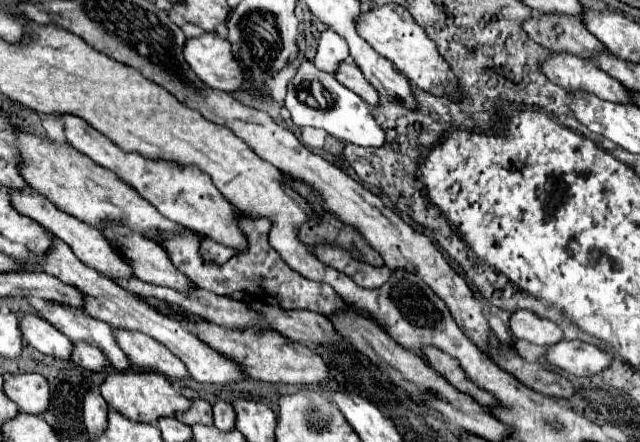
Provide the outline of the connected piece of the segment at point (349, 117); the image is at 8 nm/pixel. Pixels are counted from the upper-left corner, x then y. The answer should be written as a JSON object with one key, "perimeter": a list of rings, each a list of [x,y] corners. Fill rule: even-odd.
{"perimeter":[[[303,62],[303,64],[299,66],[295,78],[293,78],[291,84],[289,84],[287,98],[285,98],[285,108],[291,112],[291,120],[293,120],[295,126],[301,126],[301,128],[303,128],[303,126],[323,128],[329,136],[339,138],[339,140],[345,140],[345,142],[349,142],[349,144],[357,144],[357,146],[381,148],[381,146],[385,144],[385,132],[383,132],[383,128],[375,122],[369,104],[367,104],[363,98],[359,98],[353,90],[341,86],[341,84],[335,80],[335,76],[317,70],[313,62]],[[315,80],[321,82],[323,88],[325,88],[327,92],[331,92],[333,98],[335,98],[333,106],[327,108],[327,110],[315,110],[315,108],[309,108],[309,106],[305,104],[305,100],[299,98],[299,96],[301,96],[301,90],[305,90],[305,88],[307,88],[311,82],[315,82]]]}

